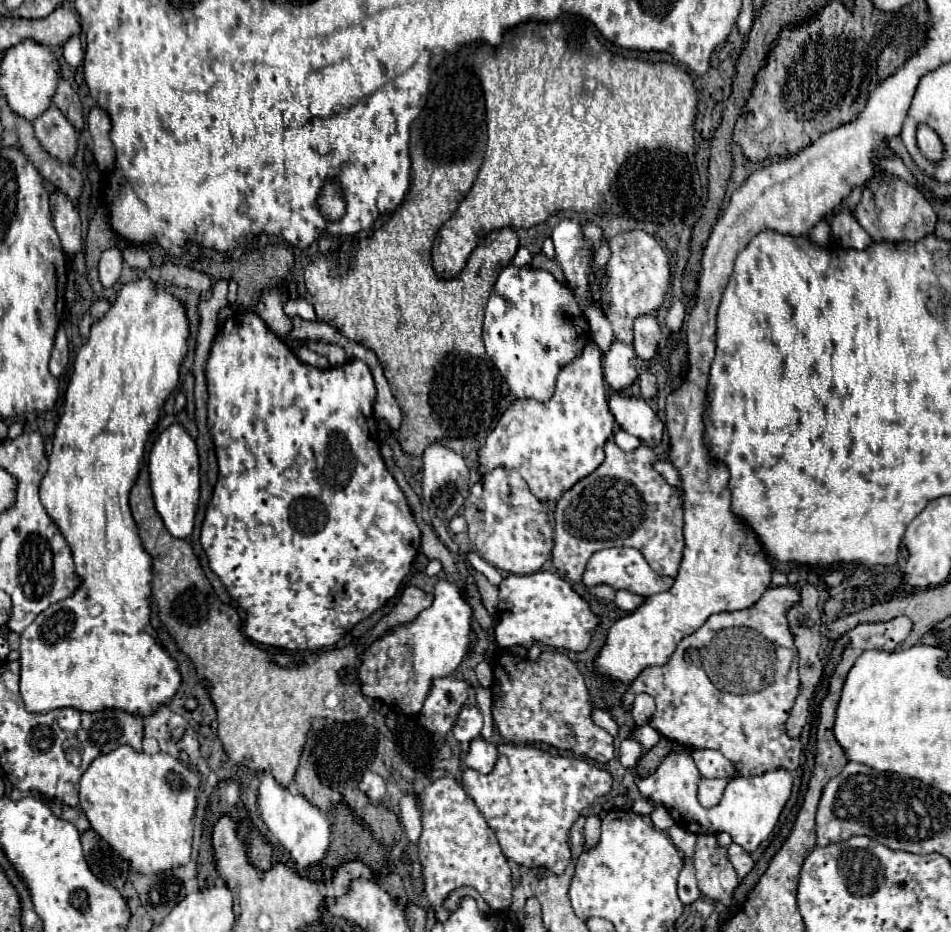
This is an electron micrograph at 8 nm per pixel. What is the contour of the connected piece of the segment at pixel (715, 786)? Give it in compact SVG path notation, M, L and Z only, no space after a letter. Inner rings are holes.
M723 778L723 780L701 780L699 782L699 792L697 798L701 802L703 808L713 808L719 804L719 800L723 798L723 792L727 788L727 784L733 778Z

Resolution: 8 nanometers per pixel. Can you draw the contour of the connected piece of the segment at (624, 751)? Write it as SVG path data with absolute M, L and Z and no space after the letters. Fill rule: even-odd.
M631 737L621 740L621 746L619 746L619 760L626 769L630 769L636 766L637 761L641 758L644 752L643 747Z

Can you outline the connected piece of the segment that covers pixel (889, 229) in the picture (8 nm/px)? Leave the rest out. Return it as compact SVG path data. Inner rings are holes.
M893 176L873 178L863 188L863 198L853 210L853 216L875 242L917 242L935 232L933 206L913 186Z

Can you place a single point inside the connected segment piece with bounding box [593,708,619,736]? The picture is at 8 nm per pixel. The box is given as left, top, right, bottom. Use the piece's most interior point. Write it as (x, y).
(600, 717)

